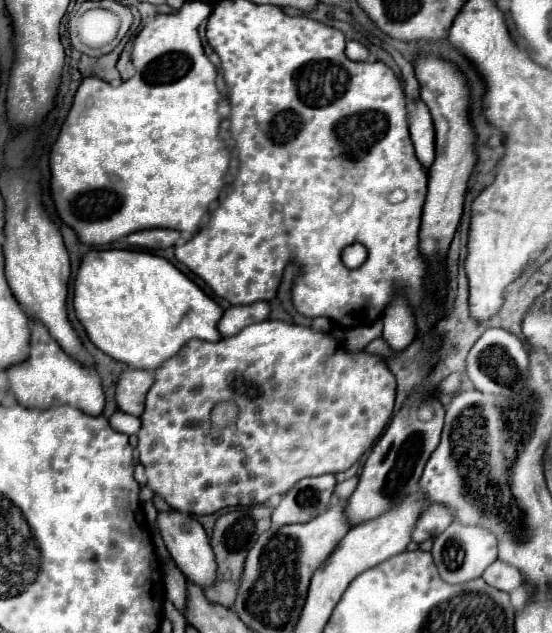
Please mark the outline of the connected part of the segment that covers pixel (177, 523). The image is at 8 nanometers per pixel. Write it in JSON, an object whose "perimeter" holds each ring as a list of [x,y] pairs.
{"perimeter":[[[174,509],[172,511],[158,511],[156,525],[158,525],[158,531],[164,539],[168,553],[172,555],[172,559],[176,561],[180,571],[186,575],[186,579],[190,579],[192,583],[202,585],[202,587],[212,585],[214,575],[216,575],[216,559],[214,559],[214,553],[208,543],[204,527],[196,519],[192,519],[190,515],[184,515]]]}

